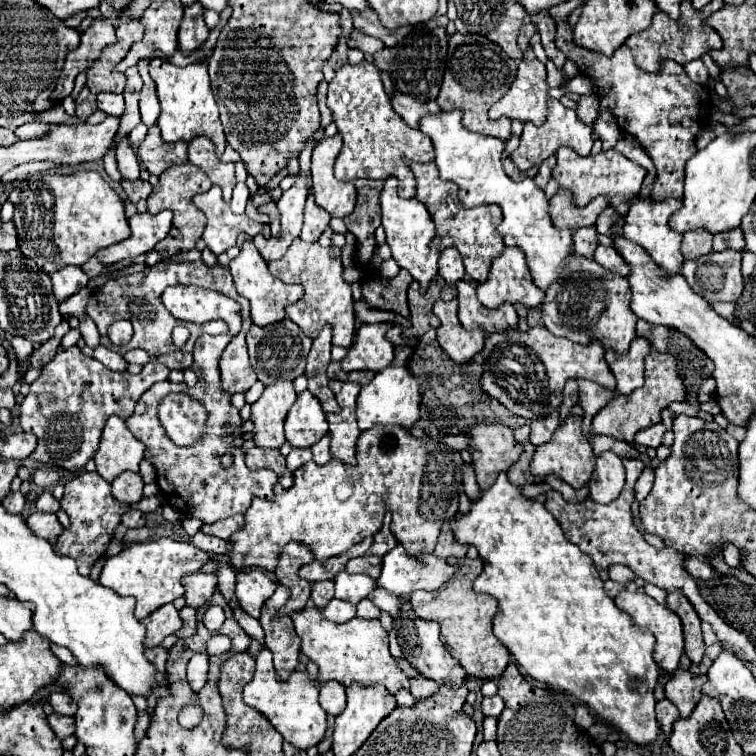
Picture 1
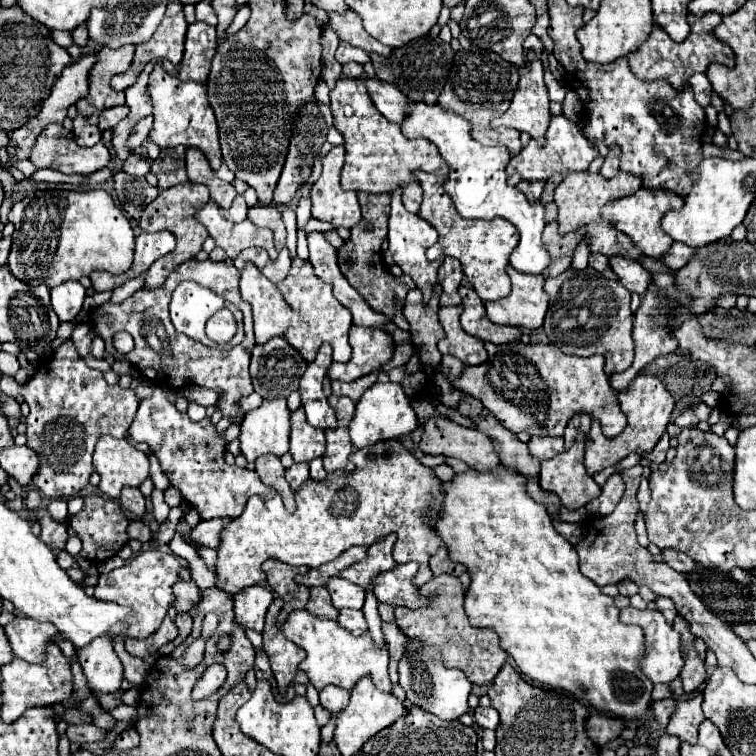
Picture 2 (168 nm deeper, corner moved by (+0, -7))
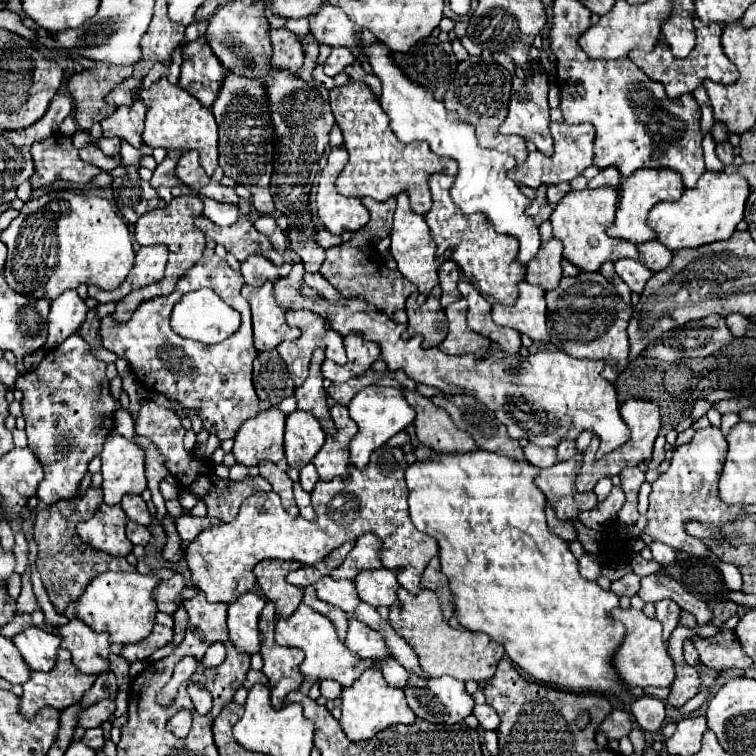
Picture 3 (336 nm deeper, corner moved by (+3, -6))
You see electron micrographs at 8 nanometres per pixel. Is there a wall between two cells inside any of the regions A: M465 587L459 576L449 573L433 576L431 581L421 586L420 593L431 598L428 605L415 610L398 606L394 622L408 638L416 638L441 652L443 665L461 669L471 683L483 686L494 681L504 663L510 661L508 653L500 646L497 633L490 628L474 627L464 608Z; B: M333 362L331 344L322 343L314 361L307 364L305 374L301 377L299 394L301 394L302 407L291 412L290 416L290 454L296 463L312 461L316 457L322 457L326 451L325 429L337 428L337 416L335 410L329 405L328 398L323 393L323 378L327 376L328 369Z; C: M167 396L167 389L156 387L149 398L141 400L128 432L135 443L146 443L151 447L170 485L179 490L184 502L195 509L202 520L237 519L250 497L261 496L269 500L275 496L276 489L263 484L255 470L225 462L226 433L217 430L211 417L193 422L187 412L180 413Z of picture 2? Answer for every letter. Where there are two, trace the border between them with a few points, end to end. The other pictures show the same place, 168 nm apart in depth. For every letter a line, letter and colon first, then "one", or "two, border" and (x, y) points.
A: one
B: two, border (302, 407), (304, 408), (306, 419), (314, 426), (323, 430)
C: one

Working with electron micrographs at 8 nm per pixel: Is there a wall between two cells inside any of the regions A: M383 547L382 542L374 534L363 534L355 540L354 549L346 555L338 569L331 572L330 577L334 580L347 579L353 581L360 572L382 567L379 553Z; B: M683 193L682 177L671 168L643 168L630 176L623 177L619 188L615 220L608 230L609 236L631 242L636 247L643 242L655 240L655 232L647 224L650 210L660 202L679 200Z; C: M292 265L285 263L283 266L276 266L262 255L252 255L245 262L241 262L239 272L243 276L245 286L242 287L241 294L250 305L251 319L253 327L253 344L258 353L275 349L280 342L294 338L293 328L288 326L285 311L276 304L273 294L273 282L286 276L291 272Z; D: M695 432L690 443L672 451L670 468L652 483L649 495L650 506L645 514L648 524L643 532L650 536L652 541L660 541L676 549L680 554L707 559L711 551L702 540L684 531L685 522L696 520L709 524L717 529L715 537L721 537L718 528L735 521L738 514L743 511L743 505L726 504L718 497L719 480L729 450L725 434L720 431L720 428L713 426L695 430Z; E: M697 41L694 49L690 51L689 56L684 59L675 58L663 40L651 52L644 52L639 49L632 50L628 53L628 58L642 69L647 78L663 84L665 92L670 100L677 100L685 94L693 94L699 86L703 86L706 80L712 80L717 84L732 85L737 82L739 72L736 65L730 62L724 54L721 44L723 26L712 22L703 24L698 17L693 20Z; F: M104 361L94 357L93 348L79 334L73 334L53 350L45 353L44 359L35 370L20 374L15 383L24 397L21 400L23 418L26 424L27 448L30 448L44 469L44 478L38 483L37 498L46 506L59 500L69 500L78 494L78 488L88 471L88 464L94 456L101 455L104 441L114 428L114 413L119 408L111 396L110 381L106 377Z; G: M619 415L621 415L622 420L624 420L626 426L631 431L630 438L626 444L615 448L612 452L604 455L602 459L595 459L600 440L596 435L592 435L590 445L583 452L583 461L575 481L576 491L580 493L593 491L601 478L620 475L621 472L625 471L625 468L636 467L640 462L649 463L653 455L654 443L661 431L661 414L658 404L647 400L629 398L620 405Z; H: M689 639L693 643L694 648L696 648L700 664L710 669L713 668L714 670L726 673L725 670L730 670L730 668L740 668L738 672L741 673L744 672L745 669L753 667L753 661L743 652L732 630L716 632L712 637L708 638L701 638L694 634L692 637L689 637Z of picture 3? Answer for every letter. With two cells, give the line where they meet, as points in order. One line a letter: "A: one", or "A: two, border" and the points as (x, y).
A: one
B: one
C: two, border (272, 282), (268, 280), (259, 286), (245, 285)
D: one
E: one
F: one
G: one
H: one

